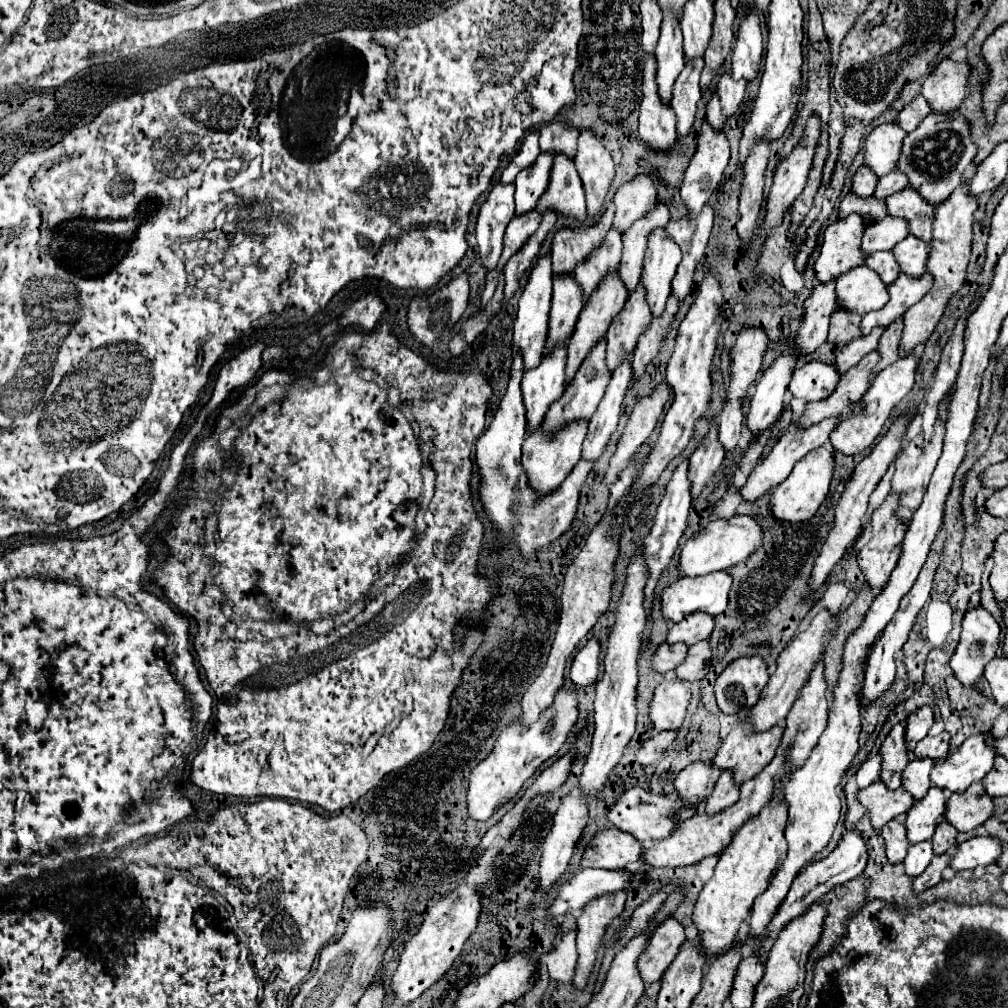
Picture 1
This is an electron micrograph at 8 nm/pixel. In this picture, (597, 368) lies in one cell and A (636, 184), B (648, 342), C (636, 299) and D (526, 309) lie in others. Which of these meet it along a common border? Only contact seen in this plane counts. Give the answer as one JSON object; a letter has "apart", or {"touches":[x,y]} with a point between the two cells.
{"A":"apart","B":"apart","C":{"touches":[605,355]},"D":"apart"}

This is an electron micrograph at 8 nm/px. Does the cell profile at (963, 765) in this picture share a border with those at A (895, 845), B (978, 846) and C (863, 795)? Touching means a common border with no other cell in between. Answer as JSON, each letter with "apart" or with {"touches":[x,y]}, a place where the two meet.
{"A":"apart","B":"apart","C":"apart"}

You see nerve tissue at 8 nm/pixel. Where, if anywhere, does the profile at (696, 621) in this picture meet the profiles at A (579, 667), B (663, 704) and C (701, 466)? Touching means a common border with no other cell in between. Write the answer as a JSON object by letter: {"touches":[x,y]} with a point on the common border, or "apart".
{"A":"apart","B":"apart","C":"apart"}

